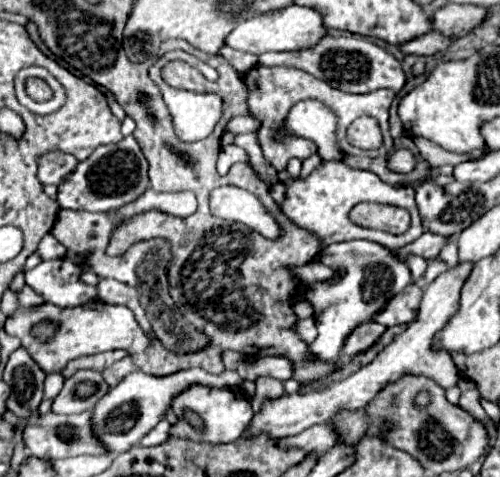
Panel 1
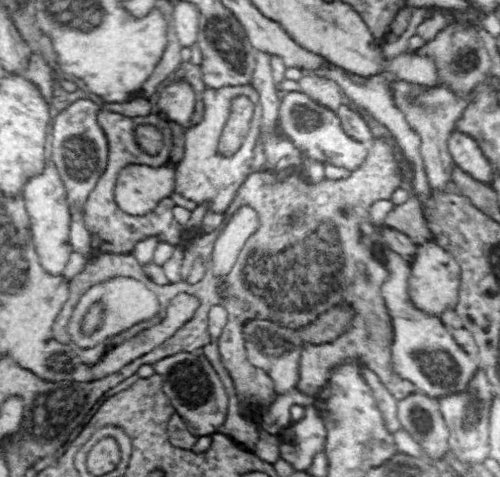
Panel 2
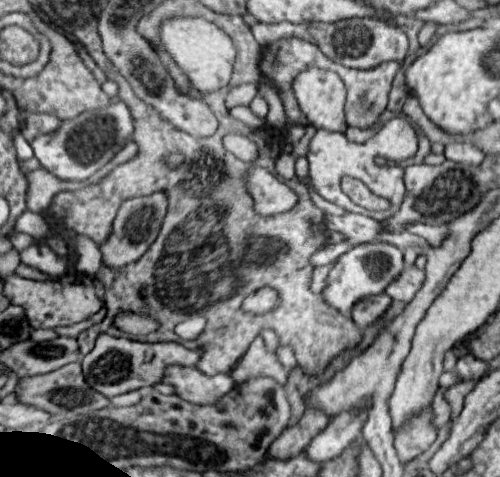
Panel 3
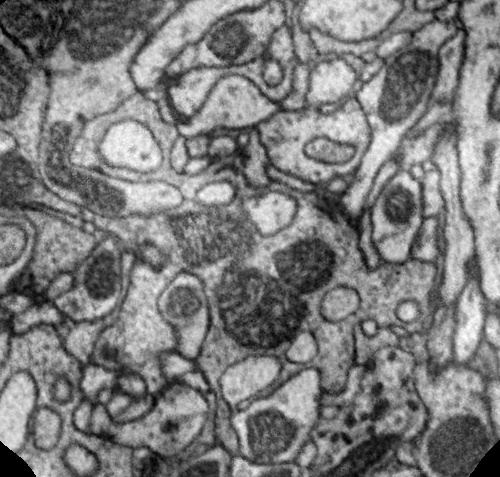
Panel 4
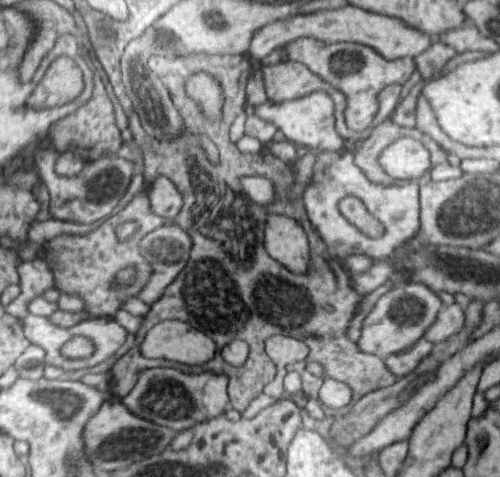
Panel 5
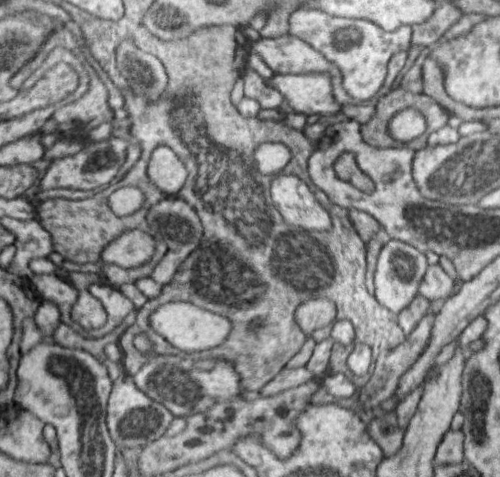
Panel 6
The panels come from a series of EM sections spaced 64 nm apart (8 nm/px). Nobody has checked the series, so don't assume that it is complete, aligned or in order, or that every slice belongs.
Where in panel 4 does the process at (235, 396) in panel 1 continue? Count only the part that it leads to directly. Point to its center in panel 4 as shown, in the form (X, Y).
(342, 399)

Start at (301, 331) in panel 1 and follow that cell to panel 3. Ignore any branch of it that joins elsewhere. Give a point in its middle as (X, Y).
(318, 278)

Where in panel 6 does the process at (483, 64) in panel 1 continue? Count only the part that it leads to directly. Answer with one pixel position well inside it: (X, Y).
(487, 67)

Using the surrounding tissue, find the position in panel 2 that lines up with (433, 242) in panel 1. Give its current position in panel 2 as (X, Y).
(259, 73)

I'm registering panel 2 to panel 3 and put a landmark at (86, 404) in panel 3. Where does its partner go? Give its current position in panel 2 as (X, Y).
(482, 378)

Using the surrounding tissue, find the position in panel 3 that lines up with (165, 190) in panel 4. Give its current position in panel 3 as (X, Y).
(209, 109)

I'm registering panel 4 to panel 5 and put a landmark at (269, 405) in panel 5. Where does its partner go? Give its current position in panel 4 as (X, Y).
(368, 367)

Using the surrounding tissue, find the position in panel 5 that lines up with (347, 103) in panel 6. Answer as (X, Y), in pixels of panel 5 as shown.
(344, 133)

